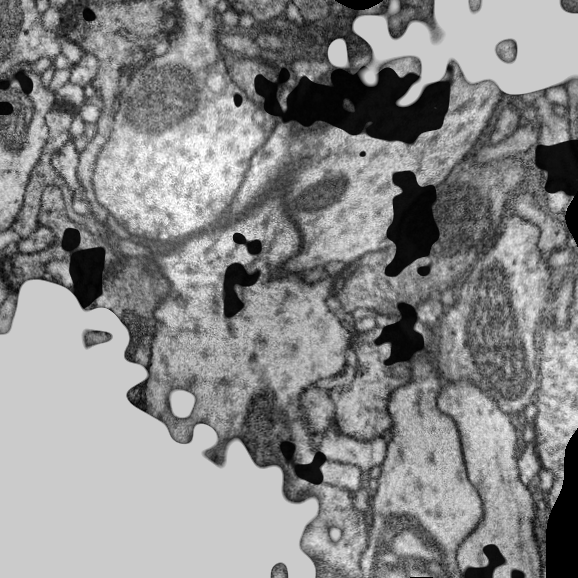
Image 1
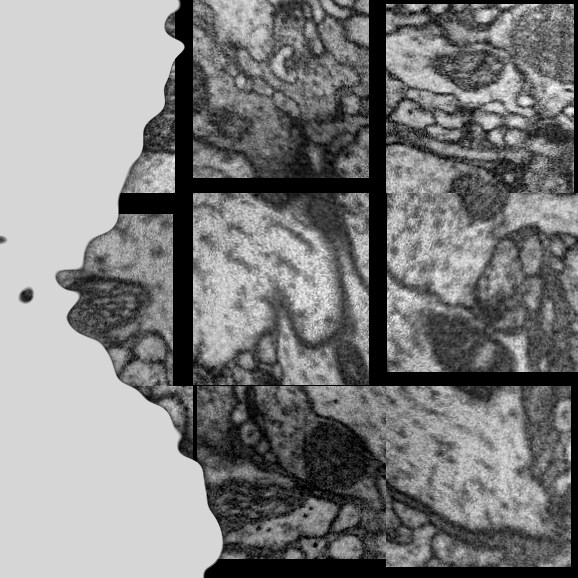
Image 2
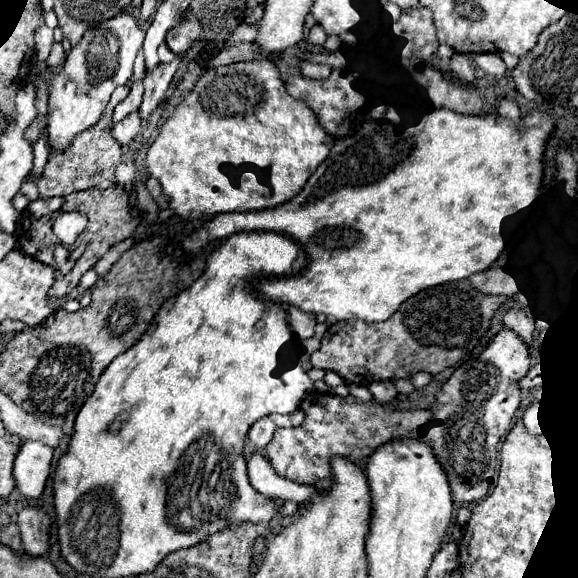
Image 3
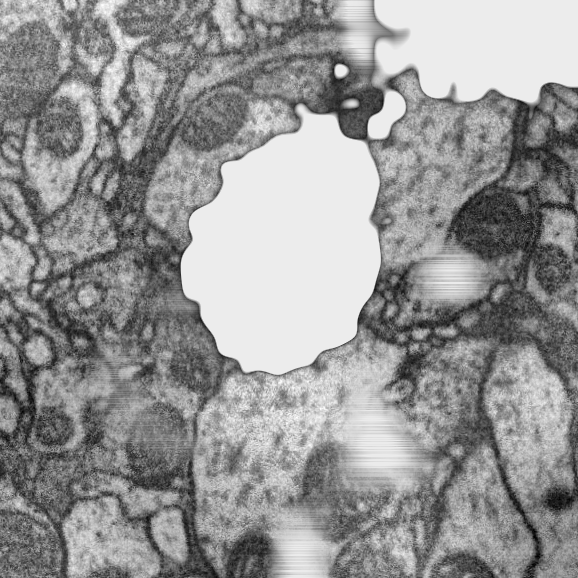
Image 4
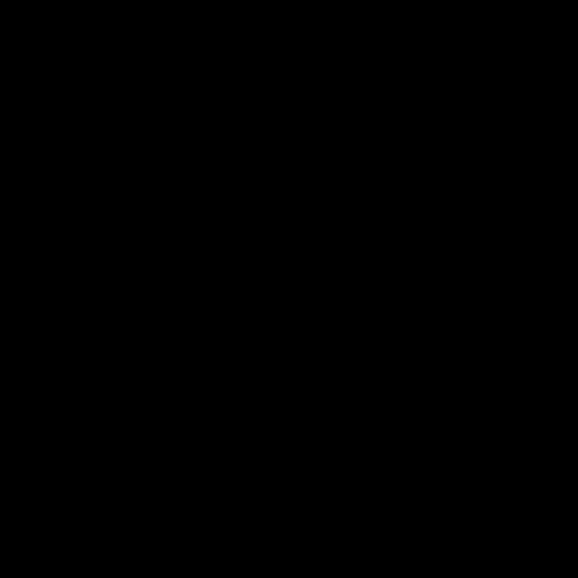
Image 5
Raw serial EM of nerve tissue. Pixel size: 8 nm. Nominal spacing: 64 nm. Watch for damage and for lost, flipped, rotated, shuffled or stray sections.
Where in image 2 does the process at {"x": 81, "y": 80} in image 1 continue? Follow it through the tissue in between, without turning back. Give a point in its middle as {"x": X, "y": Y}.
{"x": 515, "y": 139}

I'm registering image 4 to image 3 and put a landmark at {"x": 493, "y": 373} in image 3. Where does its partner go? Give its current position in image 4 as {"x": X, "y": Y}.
{"x": 559, "y": 263}

